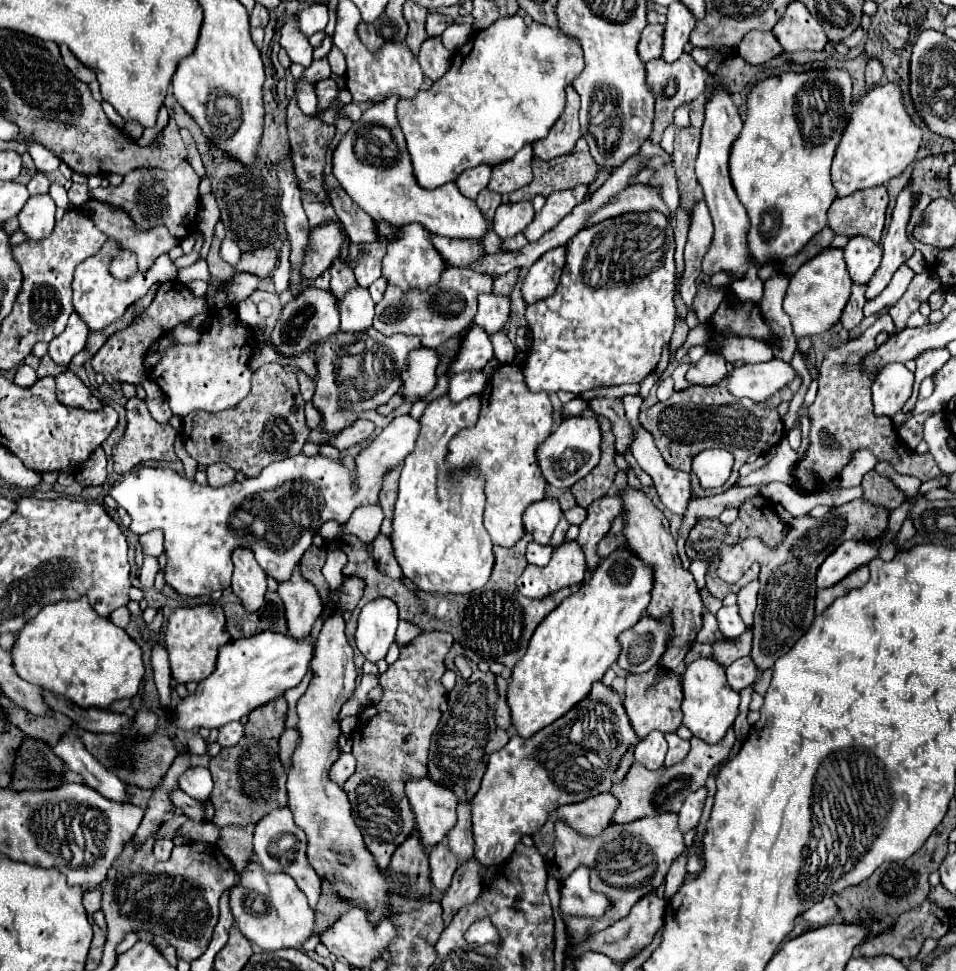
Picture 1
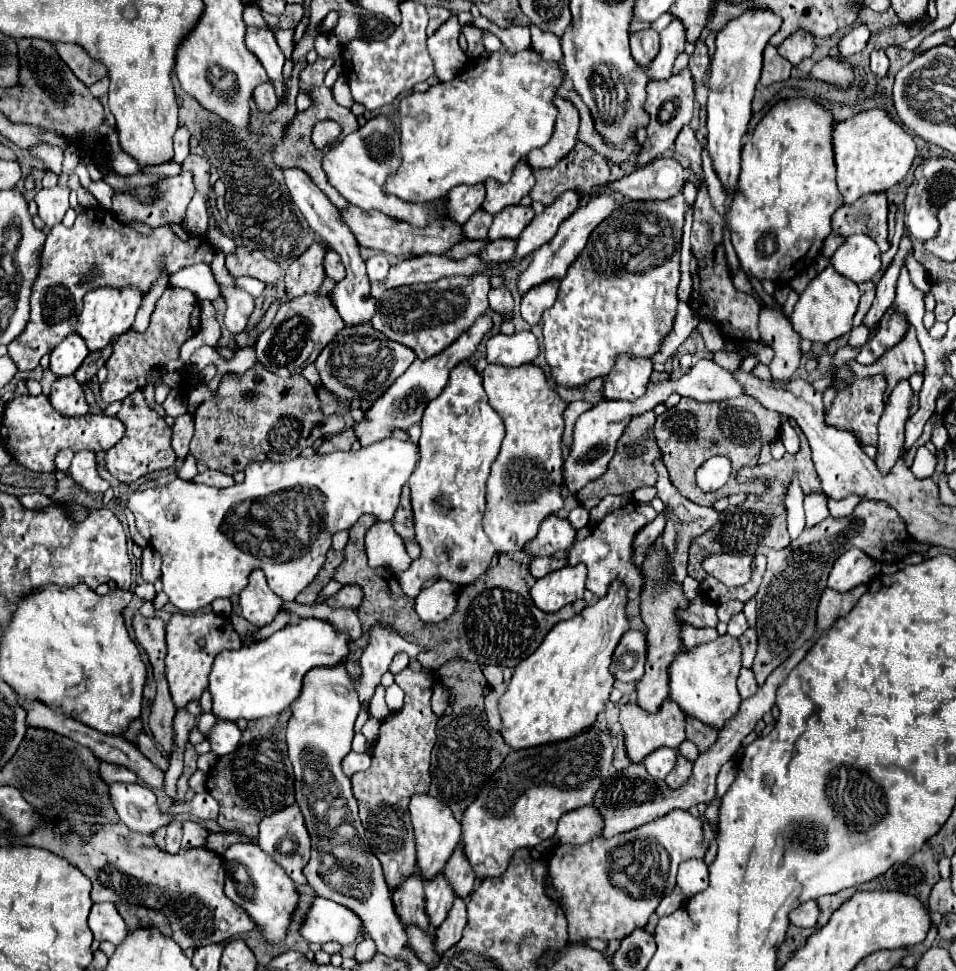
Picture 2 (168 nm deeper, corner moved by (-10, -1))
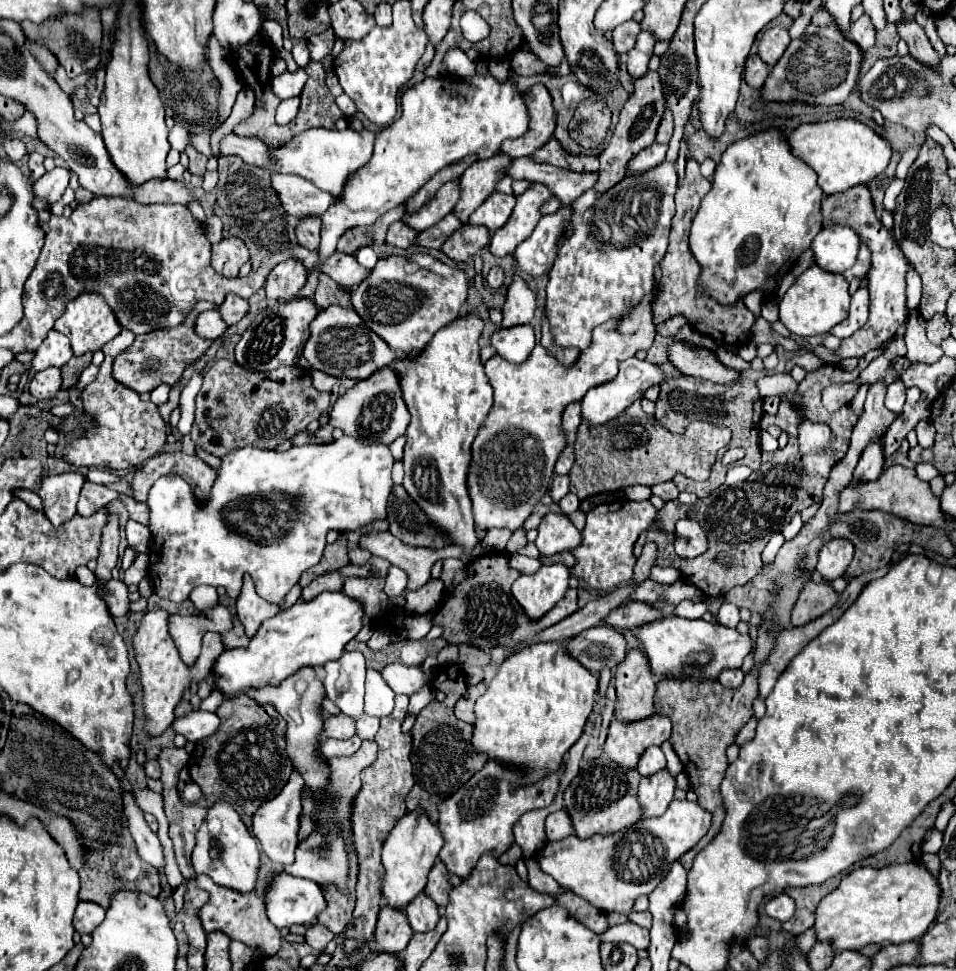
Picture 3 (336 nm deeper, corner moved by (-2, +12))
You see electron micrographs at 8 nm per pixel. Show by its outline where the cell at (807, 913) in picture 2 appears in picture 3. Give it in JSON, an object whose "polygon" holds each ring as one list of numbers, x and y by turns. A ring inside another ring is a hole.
{"polygon":[[780,893,778,897,774,897,772,901,766,903,764,913,766,913,768,917,772,917,772,919,786,921,786,919,790,919,792,913,794,913,794,901,792,901,788,895]]}

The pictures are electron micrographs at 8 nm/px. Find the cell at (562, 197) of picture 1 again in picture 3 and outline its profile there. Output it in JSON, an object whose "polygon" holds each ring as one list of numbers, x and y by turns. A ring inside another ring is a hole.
{"polygon":[[534,183,526,193,516,197,516,205,514,205,510,219,506,221,506,227,500,227,498,231,492,233,488,249,494,257,506,257,514,253,518,243,526,241,532,235,538,219,542,217,540,205,550,195,552,193,544,185]]}

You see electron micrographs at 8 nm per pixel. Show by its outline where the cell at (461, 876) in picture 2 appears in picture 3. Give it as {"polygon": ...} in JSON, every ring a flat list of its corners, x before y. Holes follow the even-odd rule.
{"polygon":[[436,861,436,865,432,867,430,875,428,875,428,883,424,887,424,893,436,903,436,907,442,907,448,903,448,893,452,889,452,885,448,883,448,871,444,867,442,861]]}

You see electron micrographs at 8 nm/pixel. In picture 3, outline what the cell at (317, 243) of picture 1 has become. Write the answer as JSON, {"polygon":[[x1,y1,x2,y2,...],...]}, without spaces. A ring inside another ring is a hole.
{"polygon":[[294,259,282,261,270,271,266,279,266,287,264,287,266,297,270,301,292,299,306,283,306,277,308,277,308,271,298,261]]}

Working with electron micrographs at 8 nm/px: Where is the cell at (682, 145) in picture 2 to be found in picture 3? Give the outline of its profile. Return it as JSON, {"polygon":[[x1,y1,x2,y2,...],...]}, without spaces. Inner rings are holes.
{"polygon":[[666,111,662,115,662,123,658,125,658,133,656,133,656,143,668,143,668,139,672,137,672,129,674,129,674,123,672,123,672,113]]}

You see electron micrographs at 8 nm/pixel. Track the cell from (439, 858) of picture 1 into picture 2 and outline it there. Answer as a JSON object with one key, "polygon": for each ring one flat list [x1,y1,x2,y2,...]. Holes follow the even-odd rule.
{"polygon":[[442,872,434,880,424,882,424,892,426,892,426,912,430,916,430,924,438,928,444,922,448,910,452,908,456,896,454,892,450,892,450,884,446,884,446,876,442,876]]}

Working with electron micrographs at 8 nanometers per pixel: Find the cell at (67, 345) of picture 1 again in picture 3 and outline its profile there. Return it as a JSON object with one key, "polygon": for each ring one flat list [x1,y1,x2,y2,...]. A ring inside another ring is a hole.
{"polygon":[[52,329,42,341,42,345,36,349,32,359,32,369,42,371,48,367,62,367,70,357,72,357,70,339,66,339,66,335,60,335,58,331]]}

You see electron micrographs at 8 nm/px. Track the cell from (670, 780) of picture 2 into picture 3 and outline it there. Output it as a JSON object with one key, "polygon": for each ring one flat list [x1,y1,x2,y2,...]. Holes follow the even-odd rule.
{"polygon":[[664,769,656,775,642,777,638,785,638,801,642,805,642,819,662,815,674,799,676,779]]}

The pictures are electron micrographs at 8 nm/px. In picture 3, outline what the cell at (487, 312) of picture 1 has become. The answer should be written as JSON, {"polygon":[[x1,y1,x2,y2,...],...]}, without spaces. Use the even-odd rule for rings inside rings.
{"polygon":[[492,267,490,273,486,275,486,281,488,281,488,285,490,285,492,289,500,289,500,287,504,285,504,281,506,281,504,269,502,269,502,267]]}

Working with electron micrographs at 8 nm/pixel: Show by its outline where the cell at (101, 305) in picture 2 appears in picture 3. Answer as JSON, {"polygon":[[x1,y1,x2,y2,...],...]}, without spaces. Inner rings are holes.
{"polygon":[[82,293,82,295,78,295,76,299,72,299,72,301,66,305,66,311,64,311,64,315,54,323,54,329,70,339,70,345,72,345,74,355,80,357,80,355,84,355,86,351,92,351,92,353,98,351,104,343,108,343,110,339,114,339,122,327,118,325,112,309,106,305,106,301,104,301,100,295]]}

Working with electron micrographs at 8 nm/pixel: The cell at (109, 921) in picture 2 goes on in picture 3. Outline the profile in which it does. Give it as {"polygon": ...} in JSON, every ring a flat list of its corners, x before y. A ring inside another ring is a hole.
{"polygon":[[86,901,78,903,76,913,74,913,74,921,72,921,74,931,78,931,80,935,92,933,102,923,104,913,106,911,100,905,96,905,96,903,86,903]]}

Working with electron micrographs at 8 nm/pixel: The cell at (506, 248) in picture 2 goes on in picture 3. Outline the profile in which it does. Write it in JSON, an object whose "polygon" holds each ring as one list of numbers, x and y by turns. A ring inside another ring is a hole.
{"polygon":[[466,223,458,231,454,231,450,239,446,239,440,251,446,253,454,261,466,261,488,243,490,243,490,231,486,231,486,227,474,227]]}

